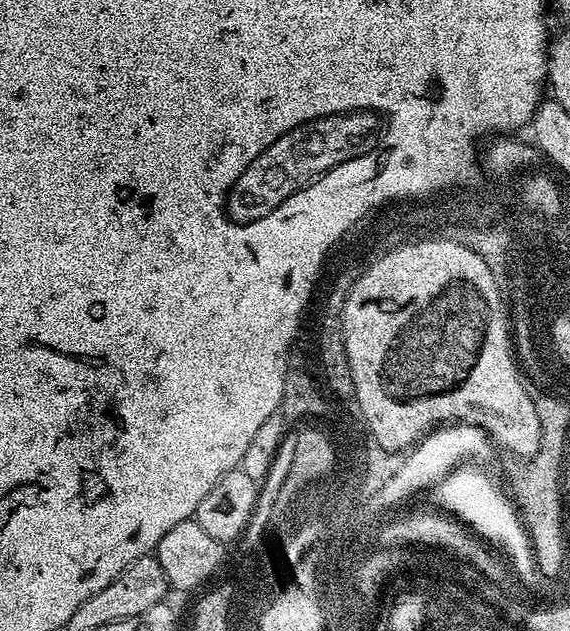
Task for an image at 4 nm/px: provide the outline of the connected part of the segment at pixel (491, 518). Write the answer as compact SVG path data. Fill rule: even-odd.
M463 462L455 467L432 488L434 500L438 504L436 506L468 526L483 541L502 551L515 569L520 568L517 581L523 585L526 583L527 591L536 589L542 574L536 571L534 550L527 534L526 522L507 489L503 489L482 469L484 468L474 462Z

